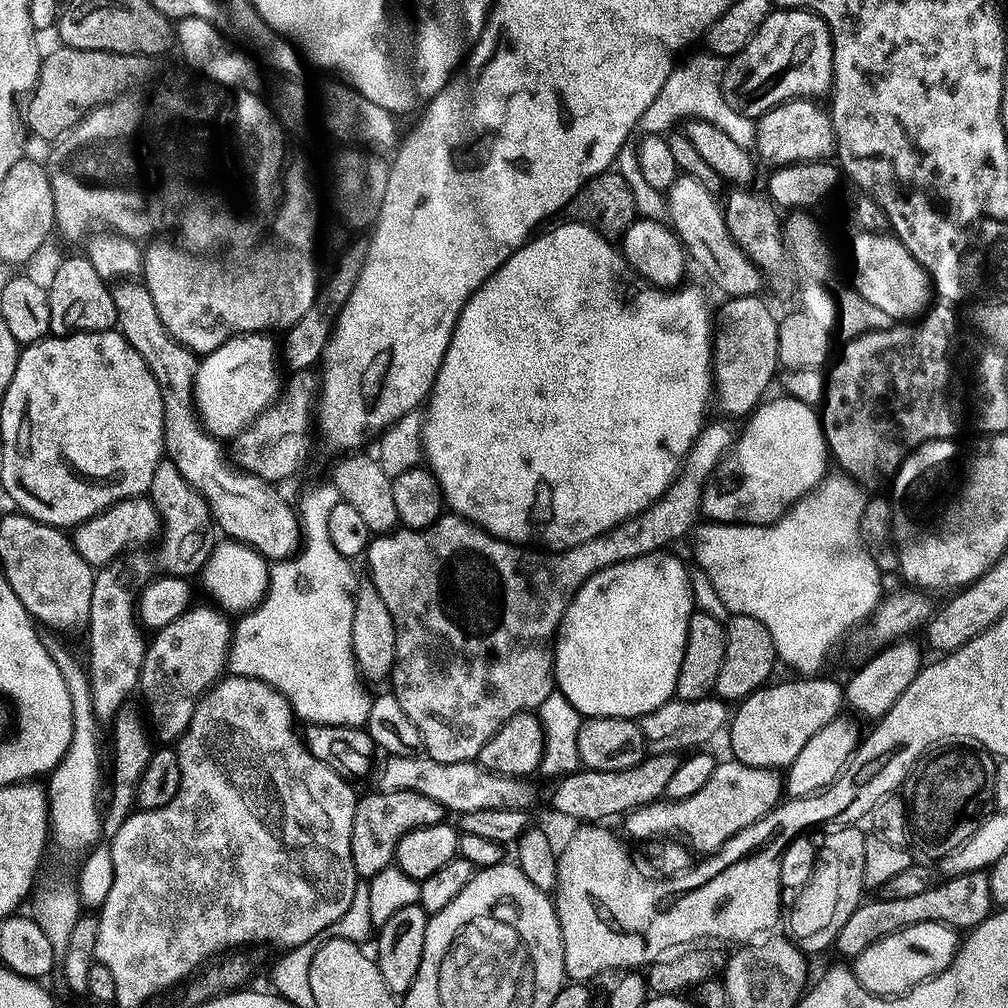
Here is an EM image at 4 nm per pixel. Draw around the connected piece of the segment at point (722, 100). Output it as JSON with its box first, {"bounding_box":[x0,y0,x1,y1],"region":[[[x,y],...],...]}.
{"bounding_box":[639,52,758,152],"region":[[[709,52],[694,57],[685,65],[679,65],[672,72],[659,96],[651,104],[650,110],[640,120],[639,127],[643,135],[667,135],[679,121],[700,119],[716,125],[740,148],[752,152],[758,146],[758,126],[755,119],[738,112],[726,99],[722,86],[723,61]]]}

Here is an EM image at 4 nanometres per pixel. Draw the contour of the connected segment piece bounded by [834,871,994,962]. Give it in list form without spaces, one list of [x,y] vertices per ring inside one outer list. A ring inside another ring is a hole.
[[[987,871],[954,875],[949,884],[933,883],[914,898],[877,898],[853,907],[853,917],[841,931],[834,945],[848,959],[855,962],[868,951],[871,944],[884,940],[896,932],[904,932],[919,924],[947,924],[957,930],[971,930],[992,914],[994,903]]]

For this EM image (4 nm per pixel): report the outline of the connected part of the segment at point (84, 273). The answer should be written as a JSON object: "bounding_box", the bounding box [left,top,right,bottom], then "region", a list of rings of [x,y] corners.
{"bounding_box":[46,256,117,334],"region":[[[72,256],[56,268],[52,276],[52,285],[46,288],[48,306],[52,315],[52,332],[72,334],[77,330],[104,332],[117,327],[115,304],[112,302],[112,291],[100,277],[96,265],[91,259]]]}

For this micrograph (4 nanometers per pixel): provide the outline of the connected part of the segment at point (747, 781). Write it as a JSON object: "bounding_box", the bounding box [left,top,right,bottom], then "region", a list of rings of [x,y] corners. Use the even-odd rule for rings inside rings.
{"bounding_box":[627,762,785,854],"region":[[[739,762],[717,763],[714,776],[698,794],[688,800],[657,802],[637,808],[627,817],[628,832],[637,842],[655,841],[659,832],[681,832],[683,839],[697,853],[712,854],[723,848],[744,828],[758,823],[776,805],[785,793],[785,781],[779,771],[771,768],[751,768]]]}

